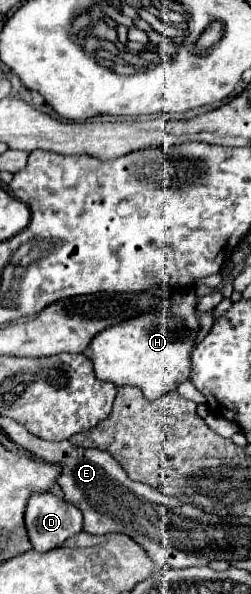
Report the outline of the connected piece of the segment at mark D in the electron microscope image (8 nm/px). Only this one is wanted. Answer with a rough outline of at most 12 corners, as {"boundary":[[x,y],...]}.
{"boundary":[[33,493],[25,527],[45,553],[83,529],[81,511]]}

